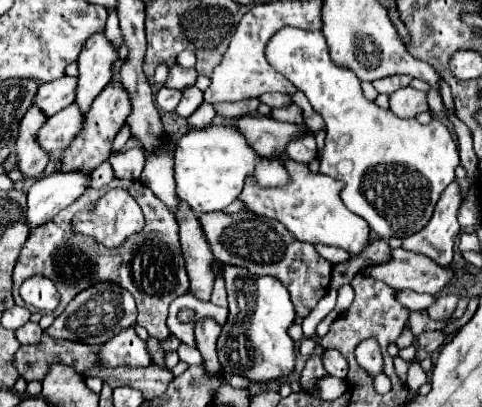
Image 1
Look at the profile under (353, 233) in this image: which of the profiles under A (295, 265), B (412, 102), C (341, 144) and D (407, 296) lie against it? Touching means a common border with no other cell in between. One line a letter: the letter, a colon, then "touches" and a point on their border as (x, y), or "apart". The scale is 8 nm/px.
A: touches (281, 224)
B: apart
C: touches (343, 201)
D: apart

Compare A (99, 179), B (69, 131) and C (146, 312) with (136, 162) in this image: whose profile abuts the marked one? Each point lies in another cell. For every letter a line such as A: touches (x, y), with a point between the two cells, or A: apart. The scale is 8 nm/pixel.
A: touches (112, 168)
B: apart
C: touches (126, 179)

